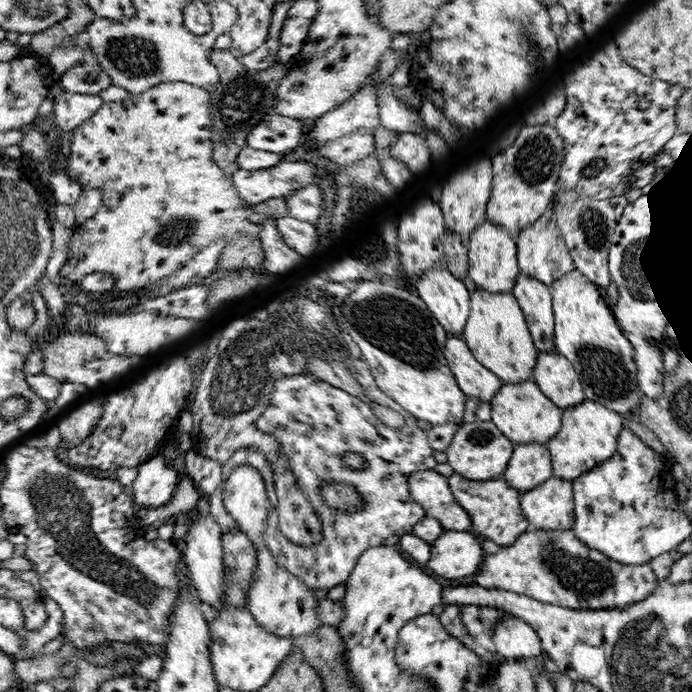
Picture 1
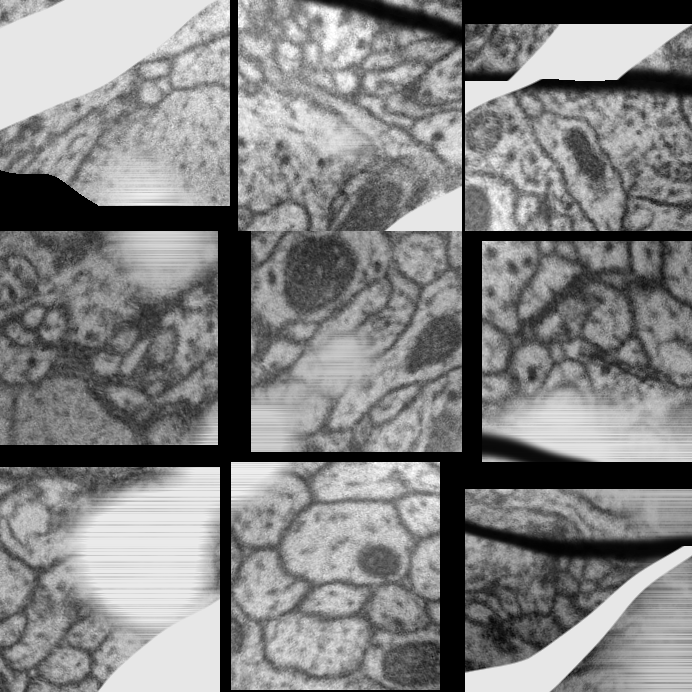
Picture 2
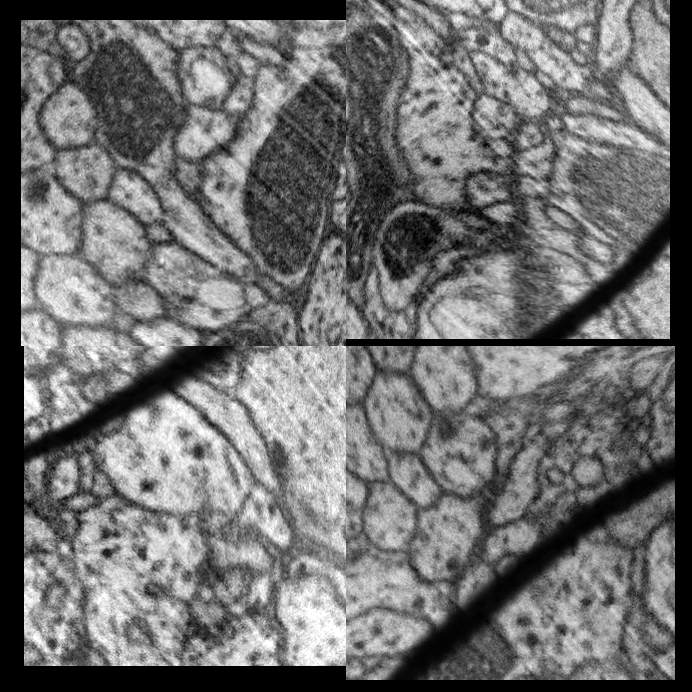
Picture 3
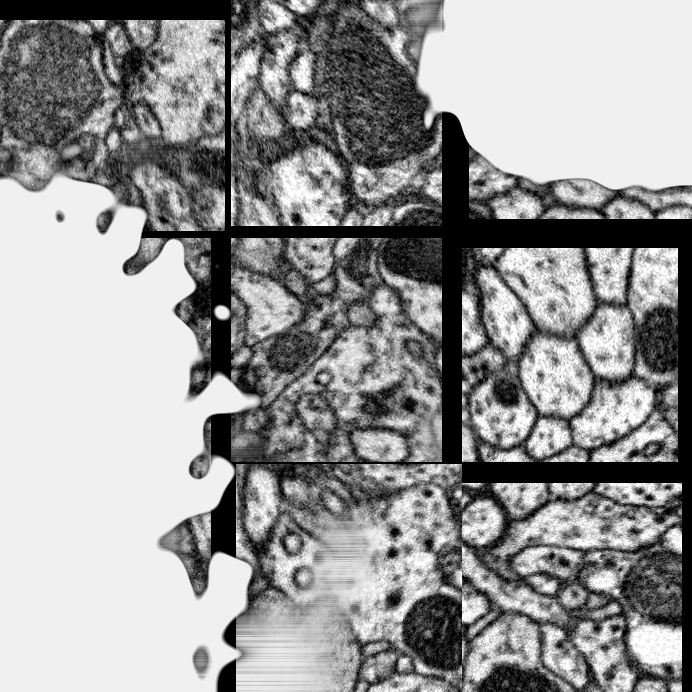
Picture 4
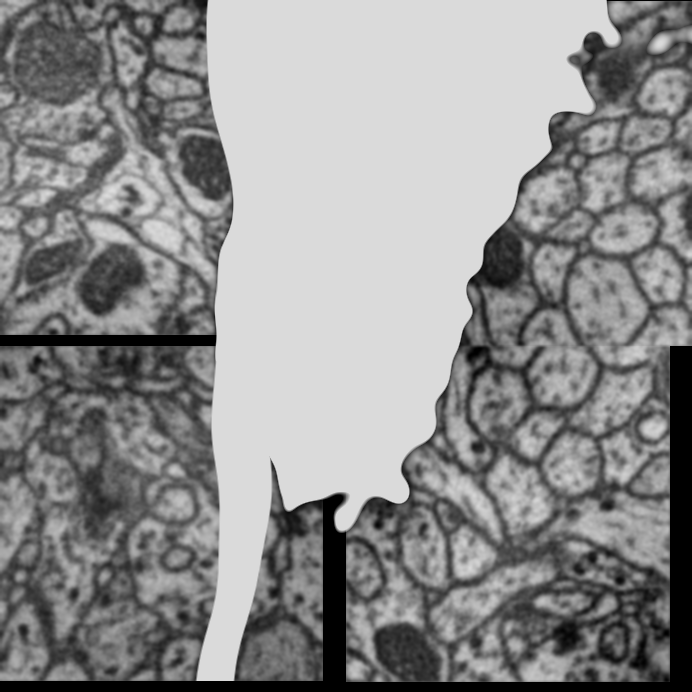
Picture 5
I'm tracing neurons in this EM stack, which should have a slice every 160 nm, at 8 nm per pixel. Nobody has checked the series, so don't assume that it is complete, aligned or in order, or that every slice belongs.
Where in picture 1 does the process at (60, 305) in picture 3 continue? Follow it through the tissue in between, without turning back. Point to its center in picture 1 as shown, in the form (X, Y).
(492, 260)

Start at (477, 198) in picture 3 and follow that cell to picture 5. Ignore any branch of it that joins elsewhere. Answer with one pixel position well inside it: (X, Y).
(168, 86)

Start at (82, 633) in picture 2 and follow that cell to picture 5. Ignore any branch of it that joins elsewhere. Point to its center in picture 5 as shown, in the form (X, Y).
(643, 133)

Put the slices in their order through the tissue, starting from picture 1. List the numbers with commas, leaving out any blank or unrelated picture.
1, 4, 3, 5, 2

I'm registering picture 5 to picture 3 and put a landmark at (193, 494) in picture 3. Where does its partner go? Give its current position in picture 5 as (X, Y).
(57, 363)

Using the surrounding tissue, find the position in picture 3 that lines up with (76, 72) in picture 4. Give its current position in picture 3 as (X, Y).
(607, 196)

